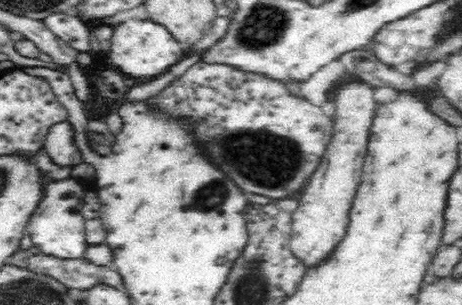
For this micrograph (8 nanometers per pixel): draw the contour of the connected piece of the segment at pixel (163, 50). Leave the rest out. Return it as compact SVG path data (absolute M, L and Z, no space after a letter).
M129 19L113 29L109 59L125 73L133 77L151 77L159 75L183 59L183 45L159 23L149 19Z

